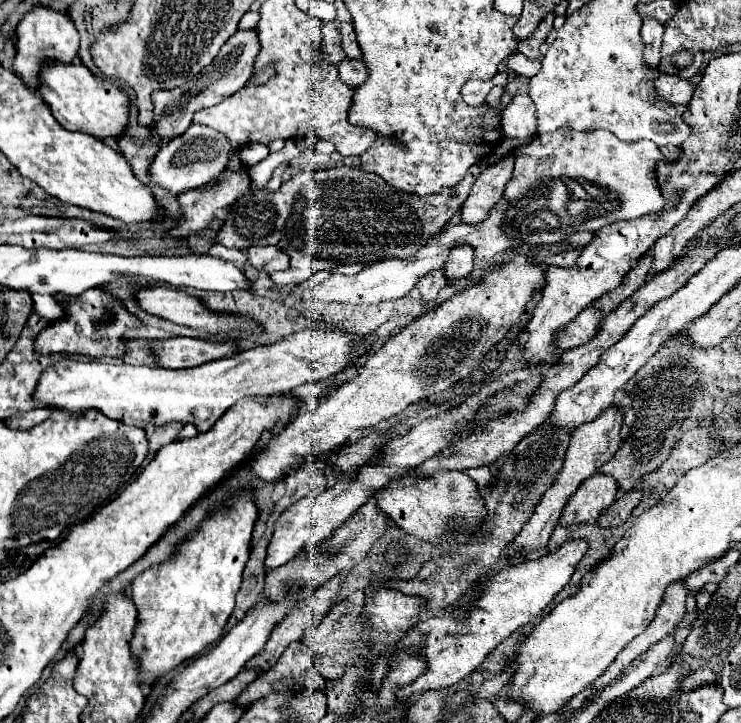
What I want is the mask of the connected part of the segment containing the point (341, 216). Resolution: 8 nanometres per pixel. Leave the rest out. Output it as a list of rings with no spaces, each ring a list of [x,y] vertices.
[[[482,158],[476,166],[468,170],[468,174],[460,184],[456,184],[454,188],[444,188],[440,194],[432,194],[424,198],[408,192],[396,192],[396,188],[388,186],[380,176],[352,166],[338,166],[320,172],[300,172],[292,176],[288,182],[284,182],[284,190],[278,190],[274,194],[268,194],[266,190],[248,190],[244,196],[240,196],[228,208],[224,226],[218,232],[218,242],[224,244],[226,248],[238,248],[238,250],[250,246],[264,246],[264,244],[274,244],[280,250],[284,250],[290,256],[290,270],[270,274],[272,282],[278,286],[306,282],[316,272],[330,270],[340,264],[352,264],[352,262],[372,264],[380,260],[376,258],[376,254],[380,254],[380,240],[384,238],[410,240],[408,236],[416,234],[416,240],[422,240],[422,236],[430,238],[432,234],[440,232],[442,226],[454,216],[454,212],[464,204],[474,180],[486,166],[488,166],[488,158]]]

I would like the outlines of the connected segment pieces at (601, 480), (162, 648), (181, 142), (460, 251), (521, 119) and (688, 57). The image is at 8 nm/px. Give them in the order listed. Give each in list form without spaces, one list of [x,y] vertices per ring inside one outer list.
[[[596,472],[594,476],[586,478],[578,490],[568,500],[560,524],[580,524],[580,522],[594,522],[600,516],[600,510],[606,510],[618,494],[618,484],[614,476]]]
[[[238,490],[226,510],[218,510],[216,514],[206,518],[200,530],[178,546],[176,558],[152,570],[146,570],[134,580],[130,594],[138,608],[138,624],[134,628],[130,648],[132,656],[138,662],[140,684],[144,688],[150,688],[156,680],[166,676],[170,670],[178,668],[182,662],[194,658],[196,654],[202,654],[202,650],[208,650],[222,636],[224,626],[234,610],[234,600],[242,582],[242,570],[250,556],[250,538],[256,518],[258,514],[250,490]]]
[[[192,124],[182,136],[166,142],[152,162],[154,166],[148,170],[150,180],[154,180],[156,186],[162,186],[170,194],[182,194],[204,186],[212,174],[220,174],[224,162],[228,162],[228,140],[220,132],[208,130],[208,126]]]
[[[458,246],[448,256],[448,262],[444,266],[444,274],[448,284],[454,284],[456,280],[466,278],[472,272],[472,248],[470,246]]]
[[[518,94],[512,98],[512,104],[502,112],[502,132],[508,138],[514,134],[532,134],[534,132],[534,106],[528,94]]]
[[[680,50],[680,52],[676,52],[676,54],[672,54],[672,62],[674,62],[674,66],[676,68],[686,68],[686,66],[690,66],[692,64],[692,58],[694,58],[694,54],[690,54],[688,50]]]

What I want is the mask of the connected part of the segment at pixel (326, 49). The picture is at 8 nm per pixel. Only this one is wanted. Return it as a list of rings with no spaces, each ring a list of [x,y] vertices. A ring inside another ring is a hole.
[[[336,20],[324,22],[322,34],[324,34],[324,40],[322,40],[324,60],[326,60],[326,62],[332,62],[332,64],[338,64],[340,60],[344,60],[346,54],[344,54],[344,50],[342,50],[342,34],[340,34],[340,30],[338,30],[338,22],[336,22]]]

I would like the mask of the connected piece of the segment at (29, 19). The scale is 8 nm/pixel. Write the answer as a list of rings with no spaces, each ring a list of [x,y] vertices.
[[[34,4],[28,14],[22,16],[18,28],[16,28],[16,58],[14,58],[14,70],[22,76],[24,84],[30,86],[32,90],[38,88],[38,68],[42,60],[60,60],[60,62],[72,62],[78,54],[78,30],[72,22],[72,18],[66,12],[58,12],[50,6],[44,4]]]

